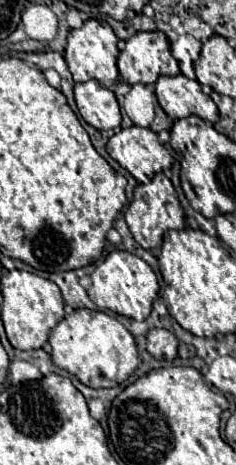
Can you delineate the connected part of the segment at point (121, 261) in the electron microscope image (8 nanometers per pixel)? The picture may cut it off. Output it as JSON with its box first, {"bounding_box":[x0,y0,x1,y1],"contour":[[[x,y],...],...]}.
{"bounding_box":[87,249,159,321],"contour":[[[115,249],[91,273],[91,287],[87,293],[99,309],[109,309],[123,317],[143,321],[151,313],[153,299],[159,293],[159,283],[157,275],[143,259],[125,249]]]}

